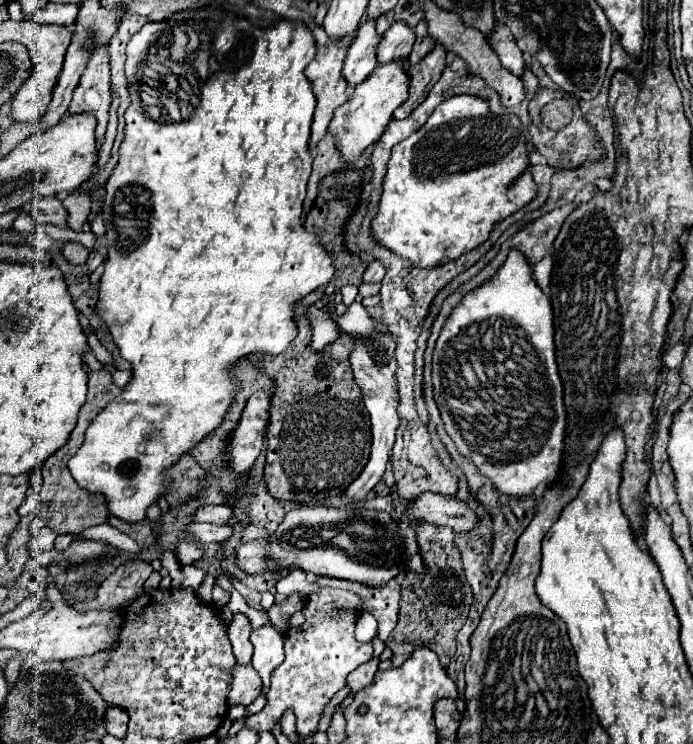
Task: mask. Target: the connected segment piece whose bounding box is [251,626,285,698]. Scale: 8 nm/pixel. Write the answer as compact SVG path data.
M261 626L251 634L251 644L255 648L253 654L253 668L259 672L263 680L263 690L261 694L267 698L269 690L269 678L271 672L285 660L285 650L283 650L283 636L273 628L273 626Z

